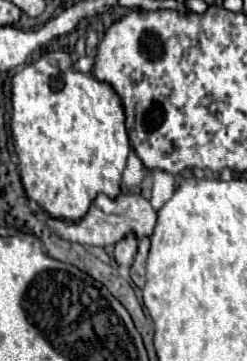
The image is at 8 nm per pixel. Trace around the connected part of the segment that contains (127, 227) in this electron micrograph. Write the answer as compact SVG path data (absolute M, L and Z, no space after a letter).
M98 194L98 198L94 200L94 206L90 208L90 214L82 222L62 222L62 220L50 218L48 224L64 240L104 248L104 246L110 246L110 244L118 244L128 234L134 234L138 240L144 238L144 236L152 236L152 230L154 230L154 224L156 224L156 210L140 194L120 194L114 200L108 198L106 194Z

